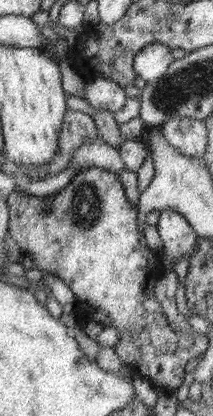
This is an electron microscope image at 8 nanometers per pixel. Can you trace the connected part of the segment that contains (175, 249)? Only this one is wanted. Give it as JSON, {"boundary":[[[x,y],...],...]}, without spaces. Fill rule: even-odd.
{"boundary":[[[164,209],[155,224],[163,240],[164,270],[174,270],[176,261],[191,253],[197,240],[197,232],[188,224],[182,213]]]}

